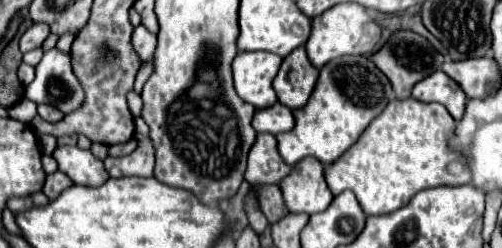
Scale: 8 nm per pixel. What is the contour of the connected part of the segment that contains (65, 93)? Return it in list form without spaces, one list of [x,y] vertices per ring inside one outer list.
[[[51,49],[37,65],[35,81],[25,89],[25,97],[33,103],[47,103],[57,107],[63,115],[81,107],[85,93],[71,69],[69,55]]]

